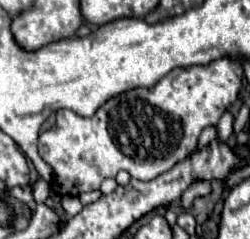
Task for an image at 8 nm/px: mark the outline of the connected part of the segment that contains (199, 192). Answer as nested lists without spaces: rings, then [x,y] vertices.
[[[195,180],[195,182],[185,190],[181,204],[183,204],[183,208],[189,208],[191,202],[193,202],[197,196],[209,196],[211,192],[213,192],[213,188],[211,188],[211,182],[209,182],[209,180]]]

